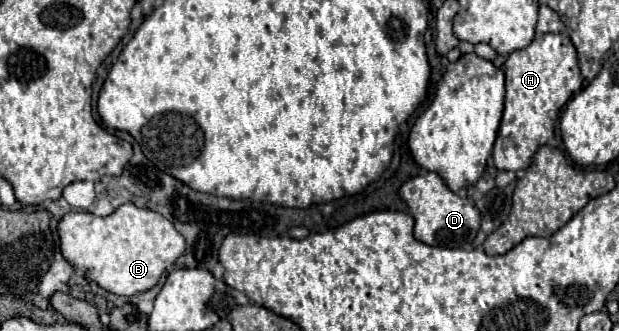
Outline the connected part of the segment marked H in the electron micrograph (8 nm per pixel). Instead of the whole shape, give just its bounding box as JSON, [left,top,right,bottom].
[494,34,582,170]

